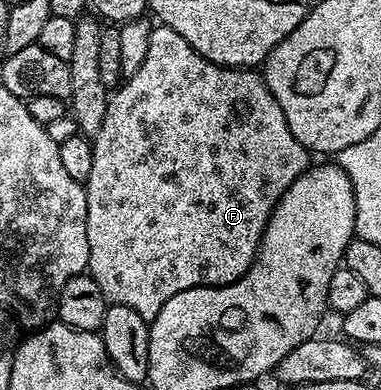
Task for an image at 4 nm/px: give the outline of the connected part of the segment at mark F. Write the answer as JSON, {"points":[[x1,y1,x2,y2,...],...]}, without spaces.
{"points":[[161,25,155,26,148,37,148,53,144,56,144,65,140,65,140,69,136,69,136,73,129,76,107,98,104,125,100,125,100,133,92,137,92,142,92,173,88,173,84,184,88,205,86,228,90,246,88,274,94,278,96,285,100,285,100,293,104,293,106,300,128,305,128,309,136,309,136,313,140,313,147,320,154,319,156,313,164,309,164,301,168,301,168,297,176,297,176,293,184,289,209,289,223,287,225,283,235,283,254,263,274,206,278,204,288,185,292,185,292,181,305,173,312,163,311,152,304,145,300,145,296,137,292,137,292,129,288,129,288,121,276,97,272,97,272,93,266,88,266,80,257,70,216,65,200,57,200,53,196,53,196,49,192,49,192,45,188,45,188,41,184,41,184,37,176,33,176,29]]}

